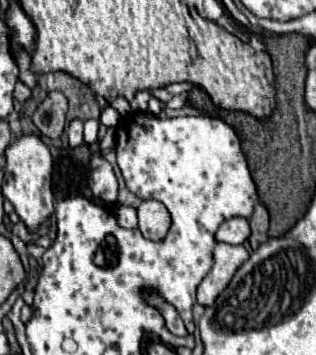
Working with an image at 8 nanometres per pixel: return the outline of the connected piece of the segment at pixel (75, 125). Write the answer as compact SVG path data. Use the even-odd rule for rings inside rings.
M72 120L68 124L68 140L70 140L72 148L84 144L84 140L82 140L82 122L80 120Z

